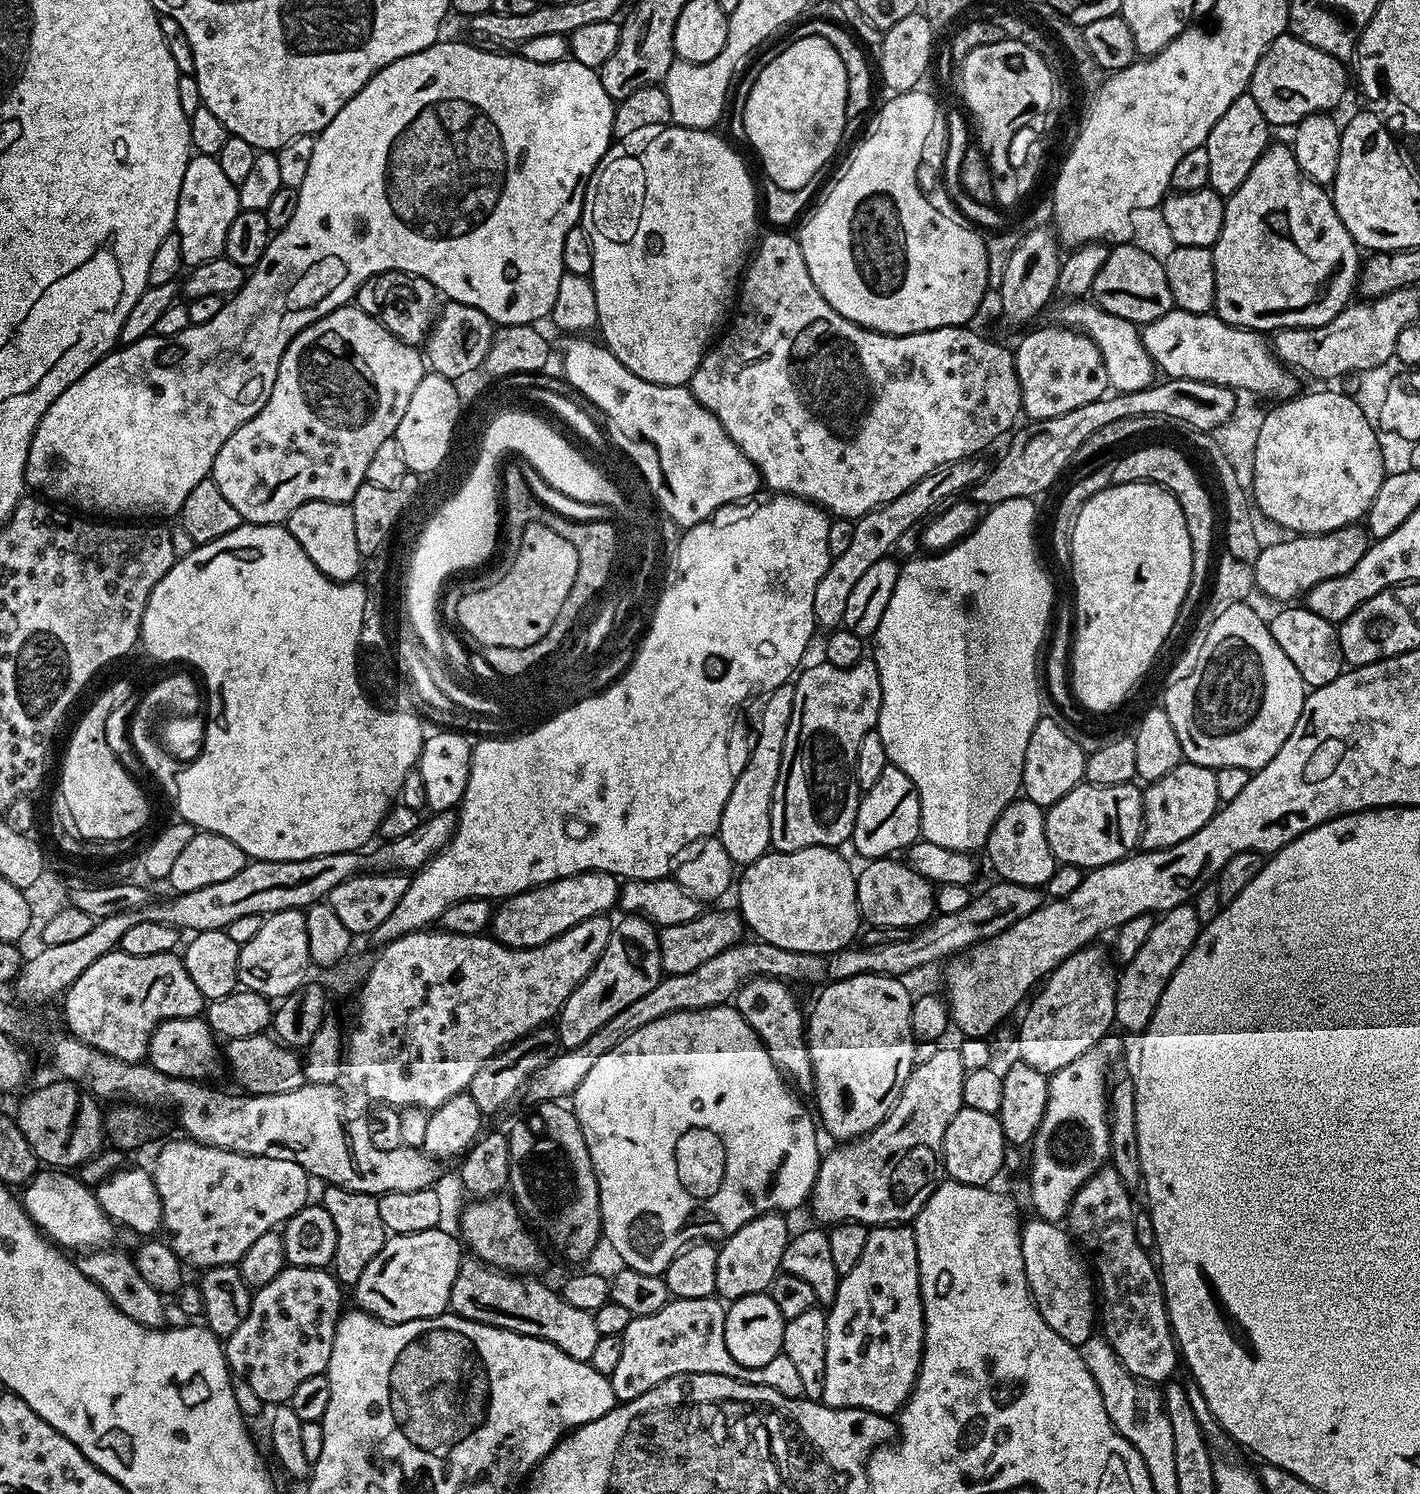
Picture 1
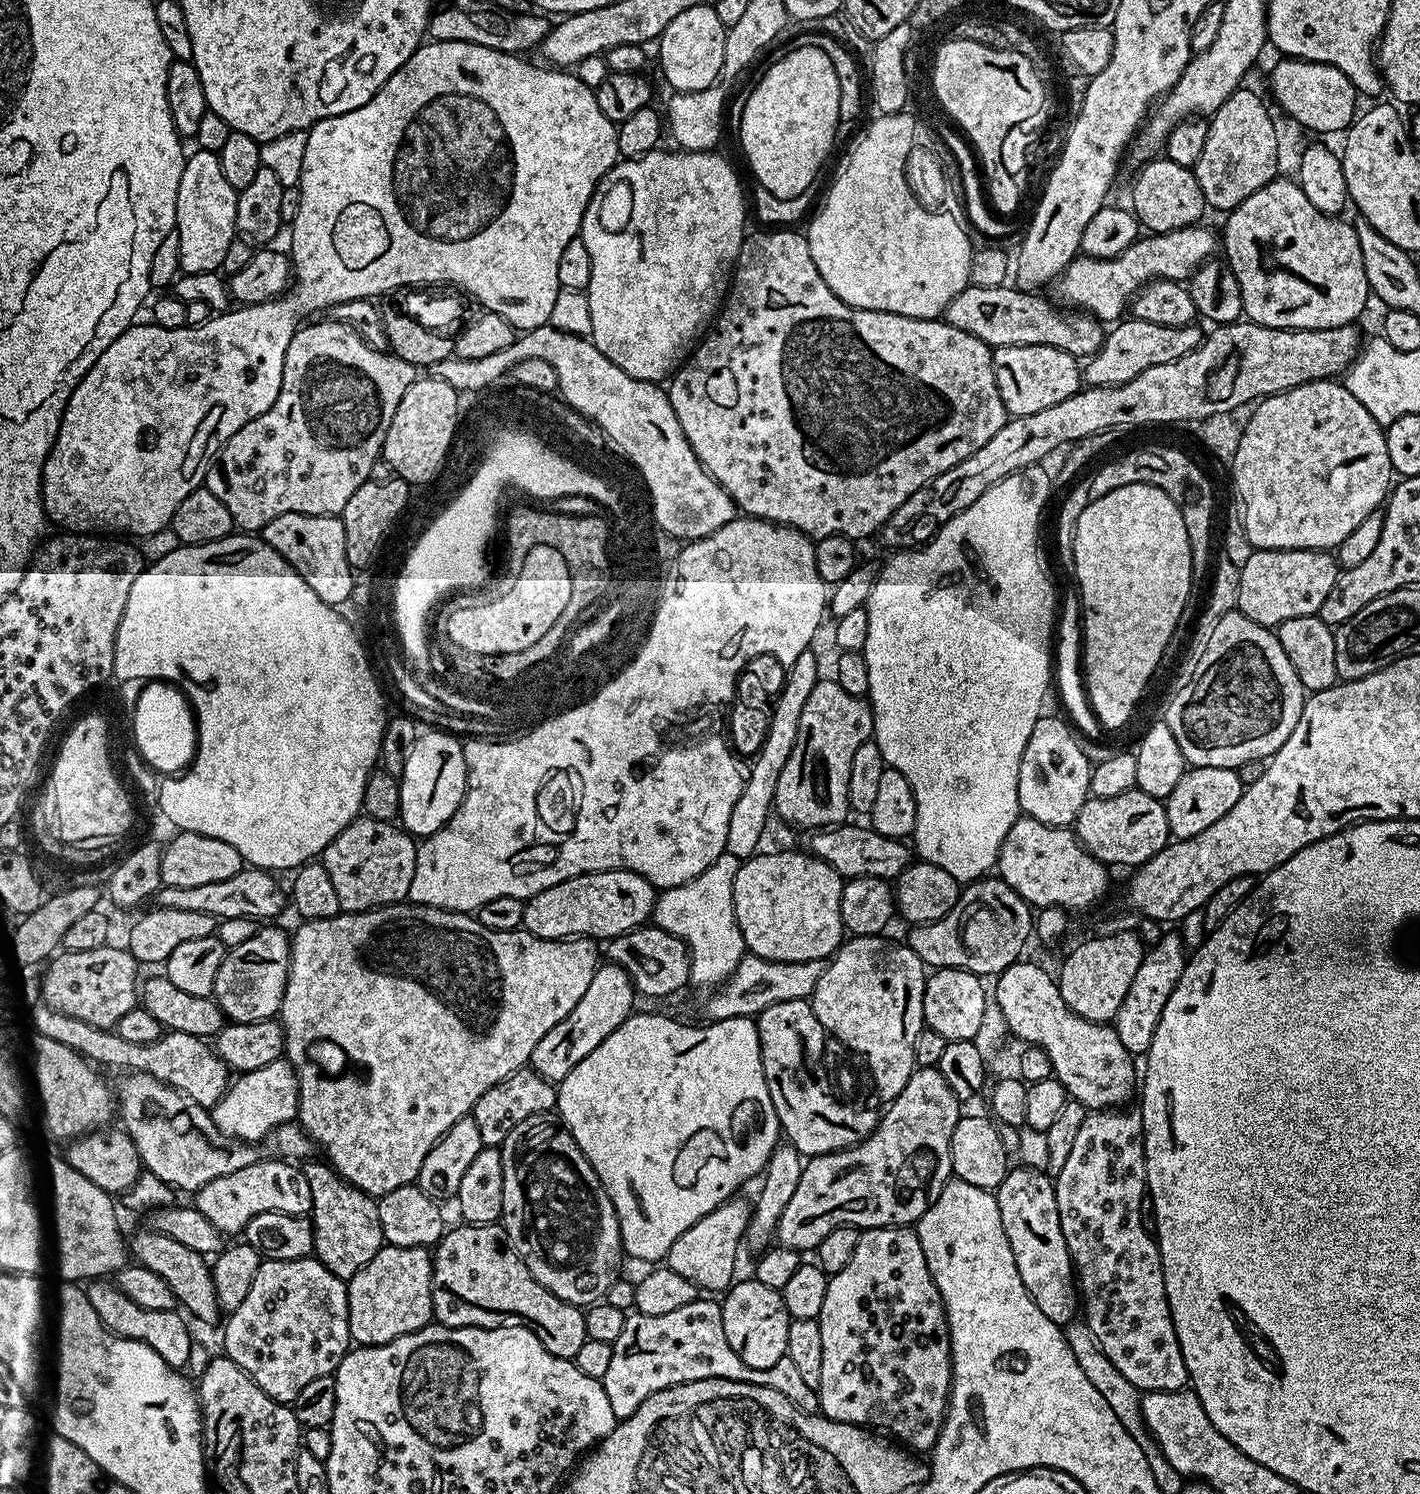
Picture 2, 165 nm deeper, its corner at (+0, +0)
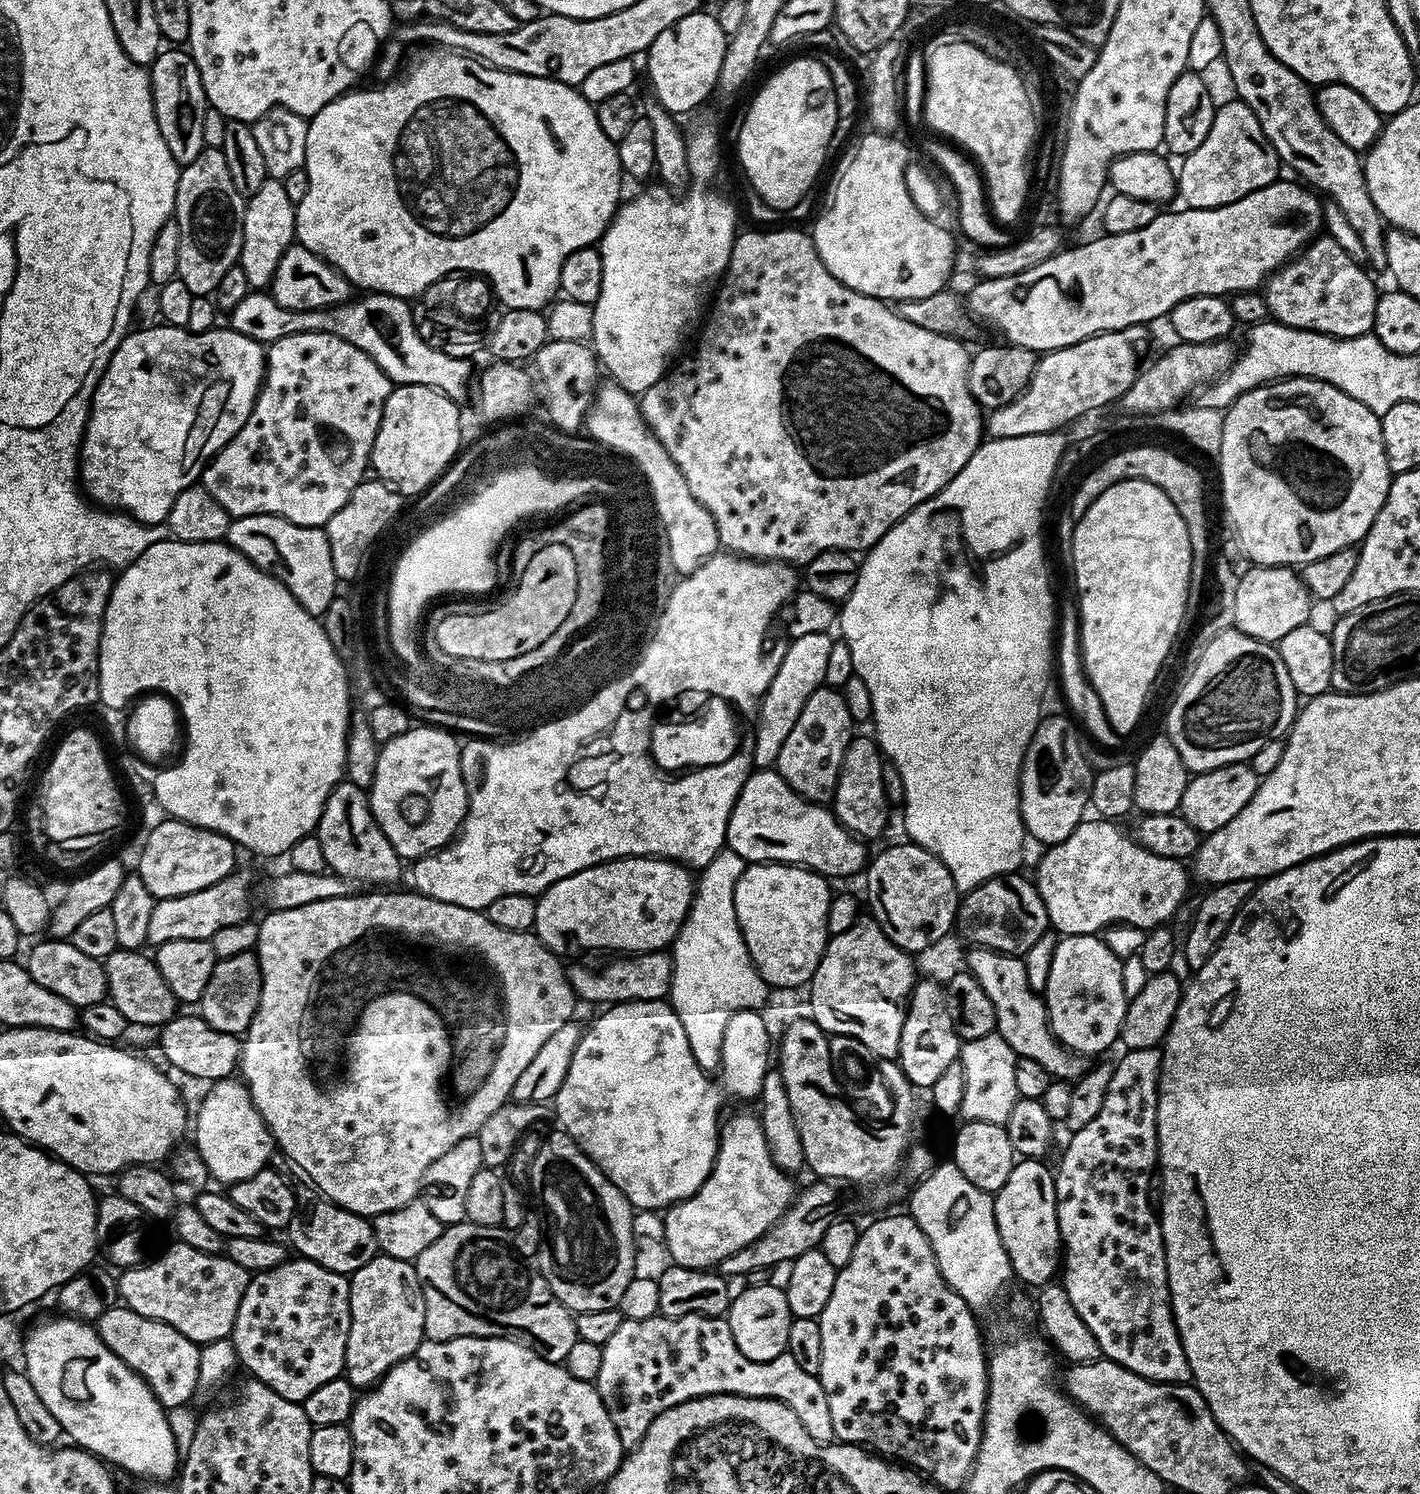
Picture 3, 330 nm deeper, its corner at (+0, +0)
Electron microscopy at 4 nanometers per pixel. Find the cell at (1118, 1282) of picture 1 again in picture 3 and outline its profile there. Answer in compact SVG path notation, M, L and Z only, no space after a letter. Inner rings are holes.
M1159 1047L1154 1048L1129 1048L1123 1053L1125 1056L1121 1060L1115 1061L1116 1069L1114 1070L1114 1078L1110 1078L1110 1088L1106 1094L1106 1098L1100 1103L1099 1110L1094 1114L1094 1118L1090 1122L1086 1122L1086 1126L1082 1126L1082 1130L1071 1133L1067 1138L1068 1145L1064 1148L1064 1153L1060 1156L1060 1165L1055 1165L1054 1175L1056 1178L1056 1209L1058 1210L1058 1230L1060 1231L1060 1243L1062 1245L1062 1283L1066 1294L1070 1294L1070 1302L1074 1302L1074 1310L1078 1310L1078 1318L1082 1318L1082 1322L1086 1322L1086 1326L1090 1330L1090 1334L1094 1334L1094 1338L1098 1342L1101 1353L1107 1359L1118 1362L1118 1366L1122 1366L1126 1370L1130 1370L1134 1374L1138 1374L1147 1380L1157 1380L1160 1384L1187 1384L1191 1381L1192 1371L1186 1362L1186 1354L1182 1350L1182 1342L1180 1335L1176 1329L1174 1322L1174 1314L1172 1313L1172 1303L1170 1302L1170 1290L1168 1289L1168 1275L1166 1274L1166 1254L1164 1253L1164 1243L1162 1242L1162 1230L1160 1229L1160 1221L1158 1219L1157 1209L1154 1207L1154 1202L1148 1198L1148 1187L1153 1187L1154 1184L1154 1169L1157 1167L1158 1161L1156 1159L1156 1110L1158 1108L1158 1082L1160 1081L1160 1057L1162 1055Z

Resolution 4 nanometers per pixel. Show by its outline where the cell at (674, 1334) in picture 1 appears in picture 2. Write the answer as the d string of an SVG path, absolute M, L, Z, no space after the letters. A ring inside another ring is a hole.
M698 1298L671 1314L629 1315L622 1326L622 1334L618 1334L611 1346L610 1366L602 1383L617 1421L630 1418L630 1414L634 1414L634 1410L638 1410L638 1406L658 1390L706 1378L761 1384L781 1392L787 1400L794 1402L798 1410L813 1414L820 1412L819 1391L806 1386L802 1373L794 1367L794 1362L790 1362L787 1354L769 1368L751 1368L738 1358L738 1354L734 1354L730 1342L726 1342L722 1304L716 1298Z

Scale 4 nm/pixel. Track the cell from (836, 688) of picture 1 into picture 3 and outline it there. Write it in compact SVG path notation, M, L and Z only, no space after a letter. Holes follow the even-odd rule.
M827 686L814 690L814 694L806 698L806 706L802 706L802 714L798 714L798 722L794 722L794 730L790 730L786 742L782 742L775 771L799 796L817 802L831 801L836 794L842 758L854 735L852 727L854 721L850 710L846 710L843 691Z

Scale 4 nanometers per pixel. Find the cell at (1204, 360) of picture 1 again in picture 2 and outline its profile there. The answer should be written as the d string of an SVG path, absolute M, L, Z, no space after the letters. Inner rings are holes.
M1135 318L1121 319L1113 327L1116 329L1113 332L1111 329L1105 335L1099 350L1087 357L1082 368L1083 383L1093 388L1107 384L1125 384L1130 382L1130 378L1138 378L1142 370L1150 370L1150 366L1162 366L1162 362L1174 362L1174 358L1182 358L1182 354L1190 354L1190 350L1200 345L1202 332L1196 327L1195 323L1175 328L1158 326L1154 322Z

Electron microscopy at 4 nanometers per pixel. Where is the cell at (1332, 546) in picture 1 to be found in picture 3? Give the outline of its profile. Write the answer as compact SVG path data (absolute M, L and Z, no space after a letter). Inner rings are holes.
M1252 566L1240 576L1238 594L1234 594L1234 626L1250 638L1278 642L1313 618L1314 598L1308 593L1303 575L1295 567L1265 568Z

